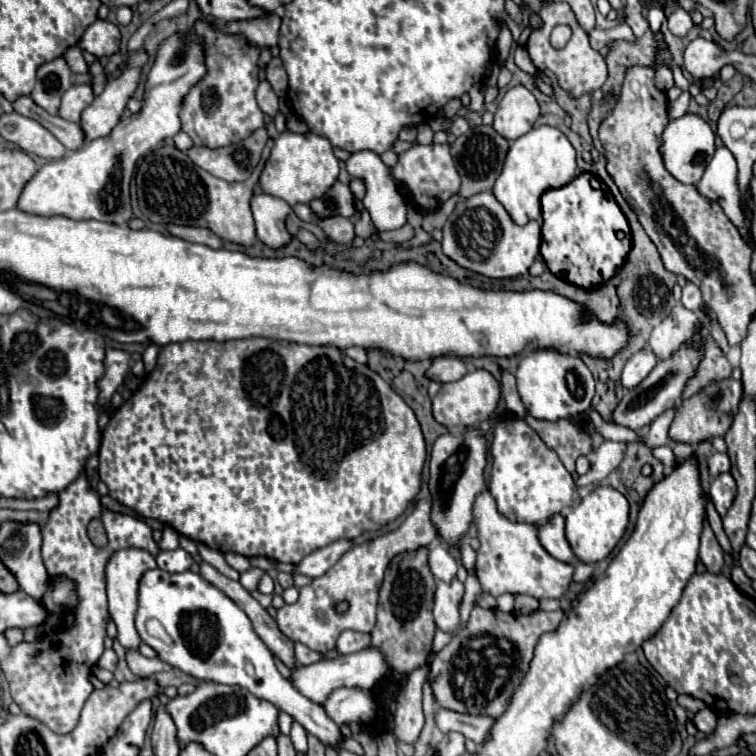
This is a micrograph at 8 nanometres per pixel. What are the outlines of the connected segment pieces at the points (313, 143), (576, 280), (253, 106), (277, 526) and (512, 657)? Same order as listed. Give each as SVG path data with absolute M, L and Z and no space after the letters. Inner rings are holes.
M284 131L278 135L270 159L260 175L260 189L268 195L284 199L288 205L310 203L312 199L322 197L338 179L338 159L332 153L332 143L316 133L290 133Z
M580 173L564 187L548 189L540 203L544 217L540 253L546 267L554 275L562 277L564 273L566 281L590 289L602 285L618 273L632 247L630 227L610 189L600 177Z
M198 19L190 29L192 33L200 33L200 37L204 37L204 45L208 45L208 49L204 49L204 65L208 65L208 73L184 95L184 105L180 109L182 131L186 131L192 137L194 145L202 145L210 149L244 141L246 137L250 137L250 133L264 127L264 113L260 111L254 97L254 91L258 87L260 49L256 49L256 45L248 45L244 37L228 37L228 33L220 33L220 29L212 29L212 21L206 19Z
M250 337L250 339L240 339L240 341L224 341L224 343L218 343L218 341L182 341L182 343L168 343L162 347L160 351L160 357L158 357L158 363L154 367L154 371L140 383L140 387L134 391L134 395L120 407L116 409L116 413L110 417L106 429L102 431L102 445L100 445L100 453L98 453L98 459L100 459L100 467L98 467L98 475L100 479L106 483L106 487L110 489L110 497L120 501L122 505L134 509L138 515L142 517L150 517L150 519L158 519L160 523L164 525L170 525L174 531L178 531L180 535L196 541L196 543L204 543L208 545L210 549L216 549L220 553L240 553L244 557L258 557L258 555L264 555L264 557L270 557L270 559L276 559L280 563L300 563L306 555L310 555L312 551L320 549L320 547L326 547L338 539L354 539L358 537L362 531L376 531L380 529L382 525L394 521L398 515L402 515L408 507L410 501L414 501L414 497L418 495L418 489L420 489L420 471L424 467L424 461L426 461L426 445L424 445L424 437L422 437L422 431L420 431L420 425L418 425L418 419L414 415L414 411L404 403L404 399L378 375L374 373L370 367L366 365L360 365L356 363L354 359L346 357L344 351L336 349L336 347L310 347L310 345L298 345L298 343L286 343L286 341L272 341L272 339L262 339L262 337Z
M476 605L466 627L458 631L458 635L436 655L432 663L430 685L436 703L458 713L498 717L506 709L514 689L528 671L538 637L556 629L560 617L562 611L534 611L530 615L514 615L500 613L496 609L482 609Z

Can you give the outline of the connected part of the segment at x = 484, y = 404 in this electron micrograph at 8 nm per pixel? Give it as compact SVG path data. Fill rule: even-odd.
M476 369L468 375L464 375L460 381L444 383L440 387L438 395L432 399L432 415L444 427L456 427L456 425L472 427L472 425L478 425L478 423L486 421L488 417L492 417L492 413L498 407L498 399L500 399L498 381L488 371Z

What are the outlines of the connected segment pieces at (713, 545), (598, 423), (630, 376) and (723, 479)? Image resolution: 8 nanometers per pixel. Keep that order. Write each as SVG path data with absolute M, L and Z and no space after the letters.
M704 519L702 539L700 539L700 561L704 563L704 567L708 567L710 573L720 573L720 569L724 565L724 551L718 545L718 541L716 541L706 519Z
M594 409L588 411L588 417L590 417L590 423L592 427L604 437L604 439L610 439L610 441L640 441L638 433L628 429L628 427L620 427L620 425L614 425L614 423L606 423Z
M652 351L634 353L622 369L622 387L624 389L634 389L654 369L656 363L658 363L658 359Z
M722 473L722 475L714 477L710 483L710 497L712 497L712 503L714 503L716 511L720 513L720 517L724 517L736 497L734 477L730 473Z

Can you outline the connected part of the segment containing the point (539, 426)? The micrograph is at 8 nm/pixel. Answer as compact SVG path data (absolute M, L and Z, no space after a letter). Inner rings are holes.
M526 415L526 423L542 437L542 441L554 449L564 463L564 467L572 473L574 461L580 455L592 453L592 439L588 433L578 429L576 423L560 419L560 421L538 421L530 415Z

